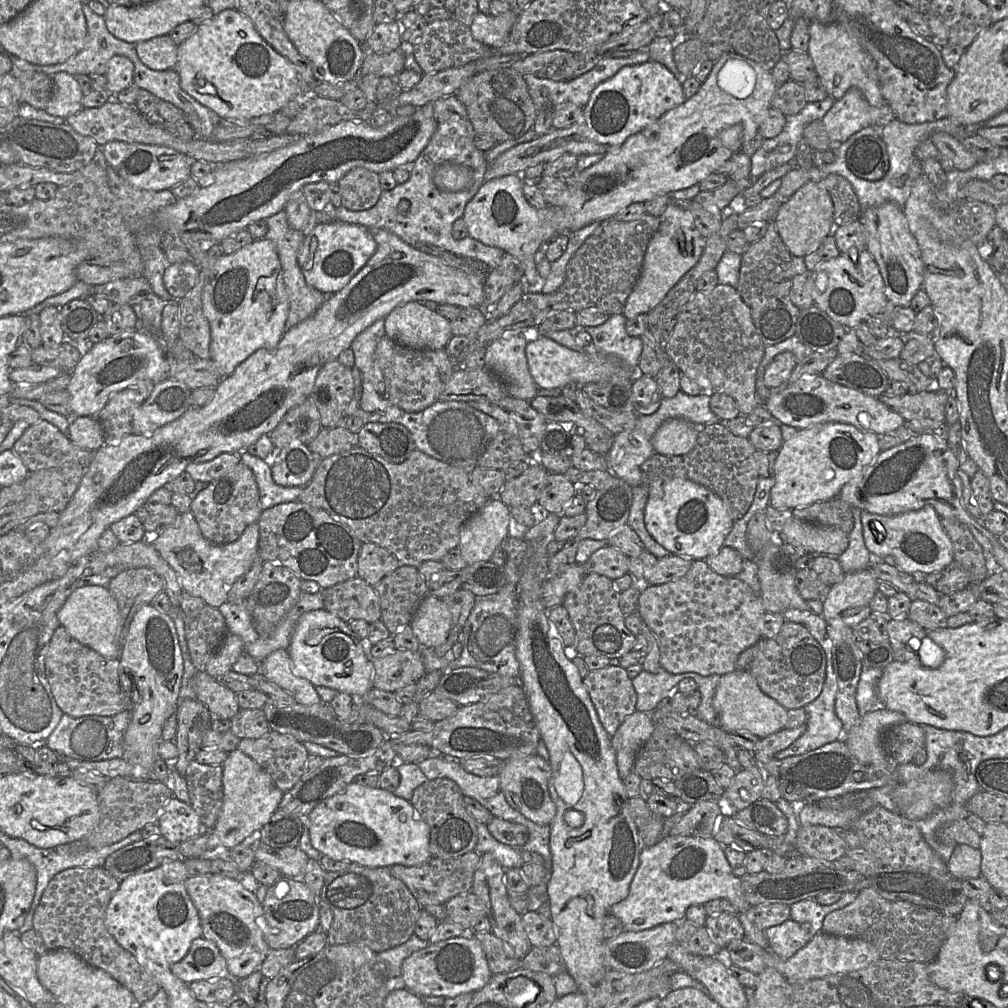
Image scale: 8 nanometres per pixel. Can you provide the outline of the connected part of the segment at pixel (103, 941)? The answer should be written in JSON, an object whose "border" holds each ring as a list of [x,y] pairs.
{"border":[[[102,867],[69,868],[56,874],[44,890],[33,917],[33,928],[48,950],[66,948],[91,966],[104,970],[129,989],[137,1003],[152,999],[160,989],[154,977],[123,949],[105,926],[106,908],[120,882]]]}

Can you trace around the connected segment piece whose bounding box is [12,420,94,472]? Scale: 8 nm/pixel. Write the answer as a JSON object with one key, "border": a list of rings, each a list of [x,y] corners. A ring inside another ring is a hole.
{"border":[[[45,420],[30,424],[12,449],[23,461],[29,472],[78,463],[87,468],[94,451],[74,445],[67,435]]]}

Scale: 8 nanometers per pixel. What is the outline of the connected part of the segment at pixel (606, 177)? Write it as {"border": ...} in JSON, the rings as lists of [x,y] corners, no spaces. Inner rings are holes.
{"border":[[[736,52],[724,54],[714,62],[710,74],[694,96],[664,113],[644,131],[628,137],[620,147],[605,153],[599,162],[575,173],[568,180],[568,200],[562,207],[548,205],[543,210],[532,207],[524,197],[524,179],[519,174],[485,181],[468,202],[462,215],[468,236],[518,258],[524,268],[523,279],[531,285],[536,281],[536,265],[543,258],[544,246],[557,235],[572,233],[595,221],[612,219],[632,203],[644,203],[658,196],[670,195],[699,184],[715,173],[724,161],[741,150],[744,142],[756,135],[766,111],[771,107],[770,102],[777,86],[770,71],[760,64]]]}

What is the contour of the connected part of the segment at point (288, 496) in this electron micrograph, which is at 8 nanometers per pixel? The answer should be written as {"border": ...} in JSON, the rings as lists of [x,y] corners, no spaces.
{"border":[[[241,452],[241,463],[248,466],[254,476],[259,490],[259,505],[261,511],[273,507],[277,504],[287,502],[298,502],[303,487],[284,487],[276,484],[272,478],[271,466],[263,459]]]}

